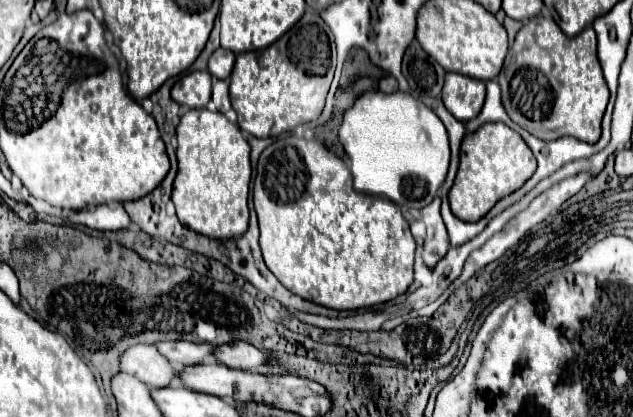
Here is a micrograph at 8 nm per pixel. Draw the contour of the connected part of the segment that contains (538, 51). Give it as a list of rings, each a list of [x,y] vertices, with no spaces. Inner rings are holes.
[[[534,16],[530,18],[514,38],[508,50],[502,72],[498,74],[498,84],[502,88],[502,106],[512,122],[528,130],[540,140],[556,140],[564,136],[574,136],[582,142],[594,144],[600,138],[600,122],[610,98],[602,68],[596,56],[596,32],[588,26],[578,36],[566,36],[552,18]]]

